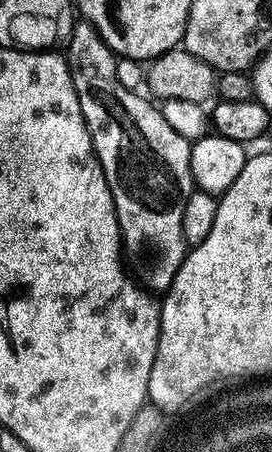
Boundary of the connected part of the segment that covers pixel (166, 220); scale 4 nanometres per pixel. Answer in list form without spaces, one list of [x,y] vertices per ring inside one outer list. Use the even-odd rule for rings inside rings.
[[[75,21],[72,36],[64,46],[64,57],[70,69],[72,84],[76,88],[76,96],[80,100],[80,112],[84,116],[94,151],[112,192],[118,231],[122,234],[129,269],[137,275],[145,289],[165,292],[170,289],[172,280],[188,253],[186,241],[182,239],[182,221],[184,204],[188,204],[188,196],[196,189],[190,167],[192,142],[180,136],[178,142],[170,142],[170,146],[166,146],[166,142],[162,142],[162,138],[166,138],[166,126],[162,126],[164,115],[158,118],[158,122],[154,122],[150,114],[138,114],[138,118],[142,118],[142,122],[138,122],[138,118],[130,118],[130,114],[126,114],[126,106],[118,106],[118,102],[114,102],[114,94],[110,94],[114,86],[110,86],[110,82],[114,82],[114,75],[120,72],[120,62],[91,22]]]

